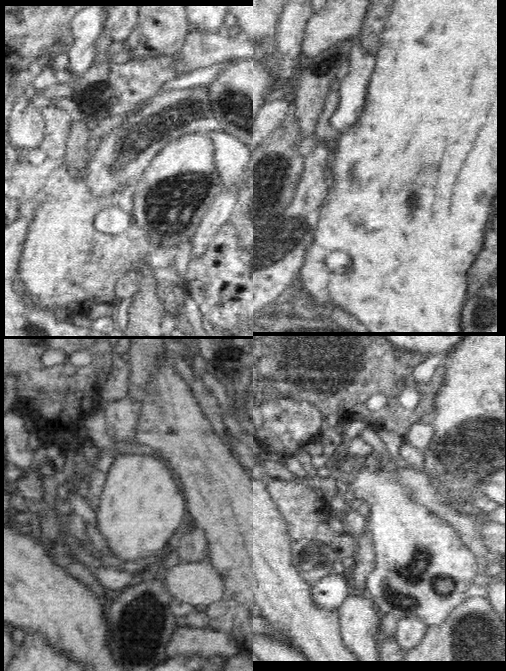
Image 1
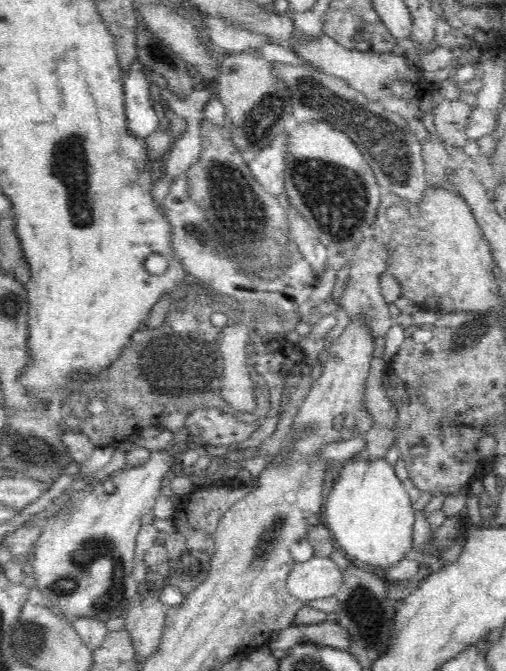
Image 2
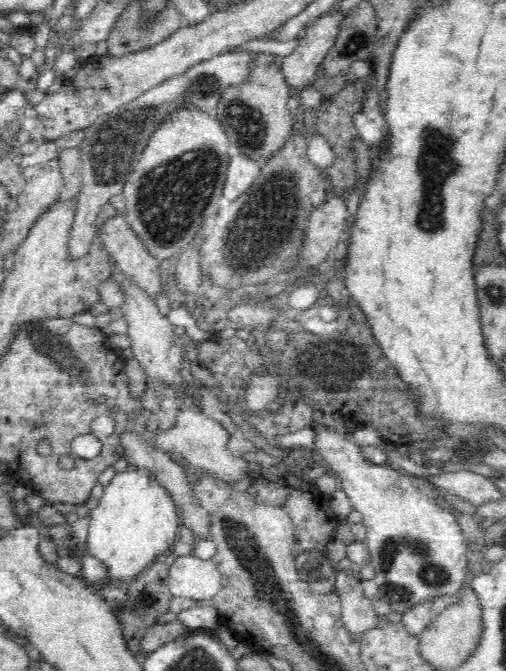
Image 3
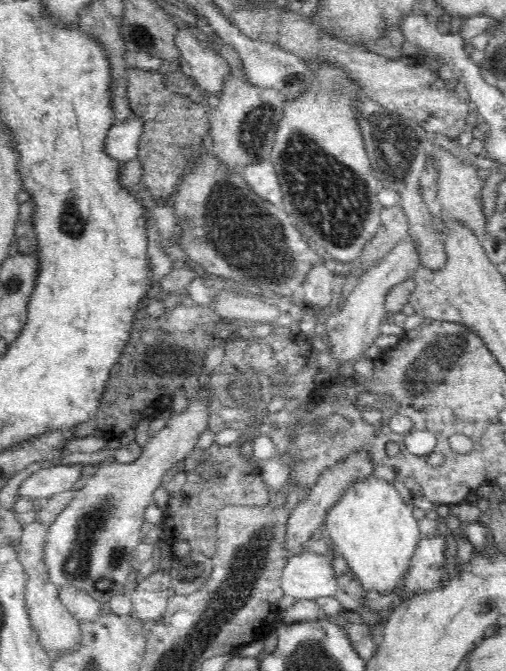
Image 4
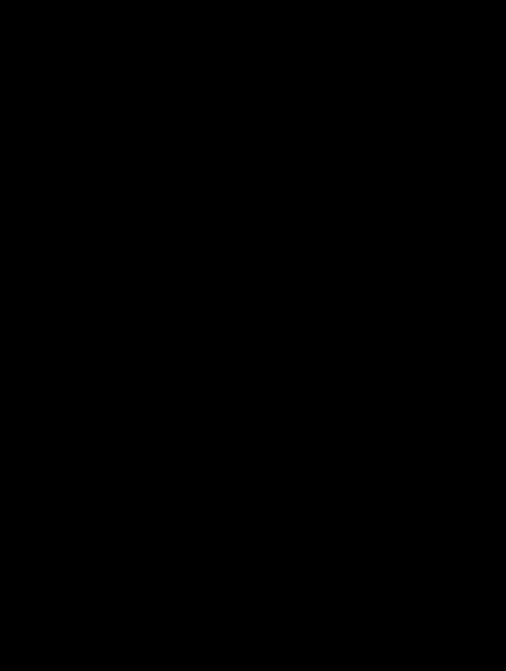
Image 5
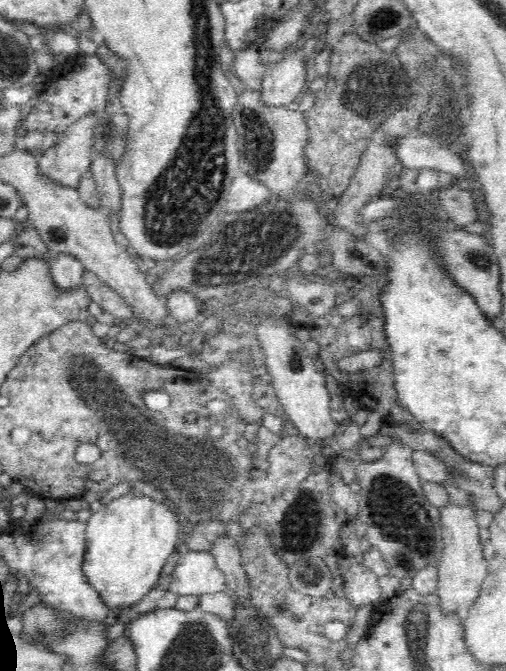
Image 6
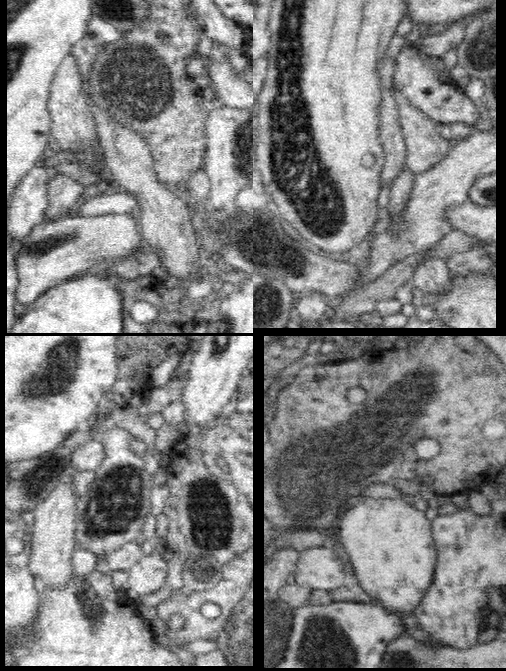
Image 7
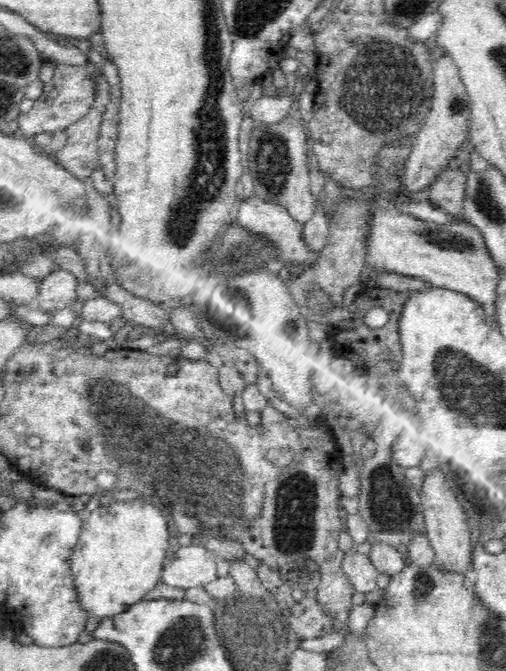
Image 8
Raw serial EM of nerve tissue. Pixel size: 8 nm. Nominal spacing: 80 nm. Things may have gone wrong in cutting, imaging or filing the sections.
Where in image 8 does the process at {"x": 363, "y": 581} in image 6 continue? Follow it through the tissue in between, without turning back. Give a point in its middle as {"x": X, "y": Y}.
{"x": 362, "y": 576}

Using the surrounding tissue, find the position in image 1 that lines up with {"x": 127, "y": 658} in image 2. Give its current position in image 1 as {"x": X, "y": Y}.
{"x": 377, "y": 647}

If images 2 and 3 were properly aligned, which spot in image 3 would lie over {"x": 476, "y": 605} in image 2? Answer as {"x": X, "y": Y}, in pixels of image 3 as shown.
{"x": 29, "y": 605}

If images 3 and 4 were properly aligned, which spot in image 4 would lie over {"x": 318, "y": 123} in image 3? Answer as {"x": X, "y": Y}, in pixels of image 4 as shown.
{"x": 187, "y": 123}

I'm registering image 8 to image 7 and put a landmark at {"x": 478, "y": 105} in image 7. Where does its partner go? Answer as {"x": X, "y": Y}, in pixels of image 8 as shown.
{"x": 22, "y": 116}

